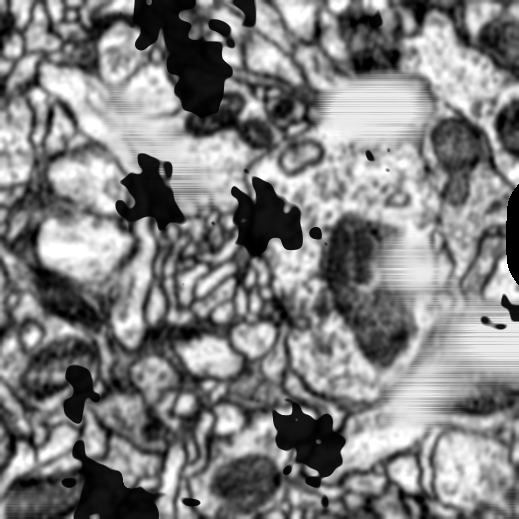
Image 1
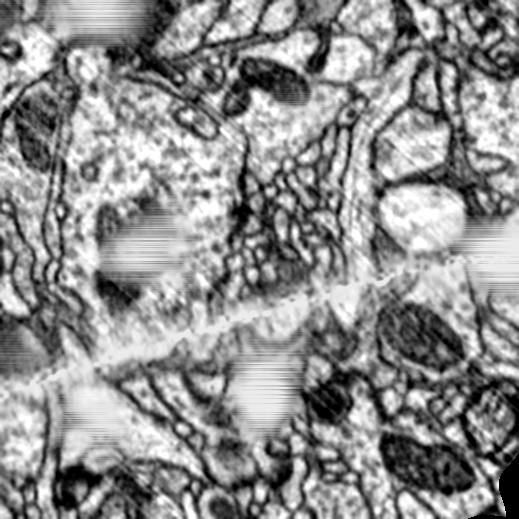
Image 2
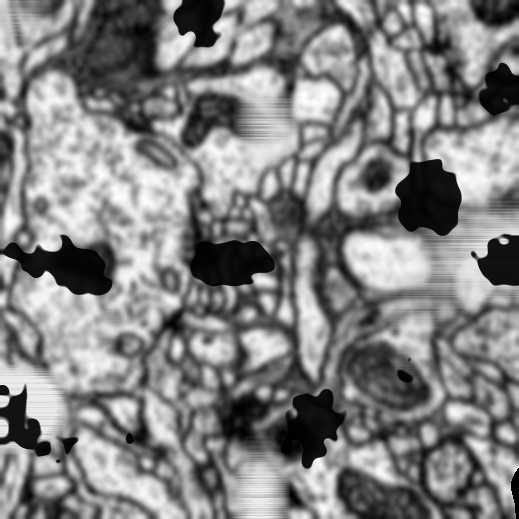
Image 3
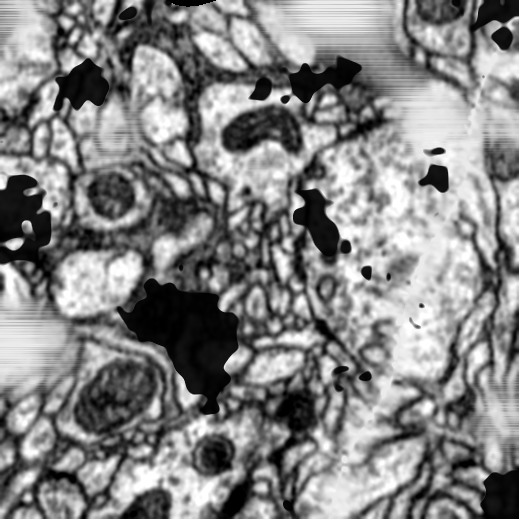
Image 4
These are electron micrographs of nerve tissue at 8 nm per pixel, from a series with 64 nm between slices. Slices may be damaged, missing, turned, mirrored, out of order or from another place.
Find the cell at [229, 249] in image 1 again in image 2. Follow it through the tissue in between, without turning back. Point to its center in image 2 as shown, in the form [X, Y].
[255, 204]

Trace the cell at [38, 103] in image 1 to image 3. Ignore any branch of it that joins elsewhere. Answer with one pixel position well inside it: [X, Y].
[401, 142]

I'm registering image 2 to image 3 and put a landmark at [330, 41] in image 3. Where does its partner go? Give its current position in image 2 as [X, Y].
[369, 1]

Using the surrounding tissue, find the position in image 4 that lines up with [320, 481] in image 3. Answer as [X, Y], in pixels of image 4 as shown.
[187, 500]

